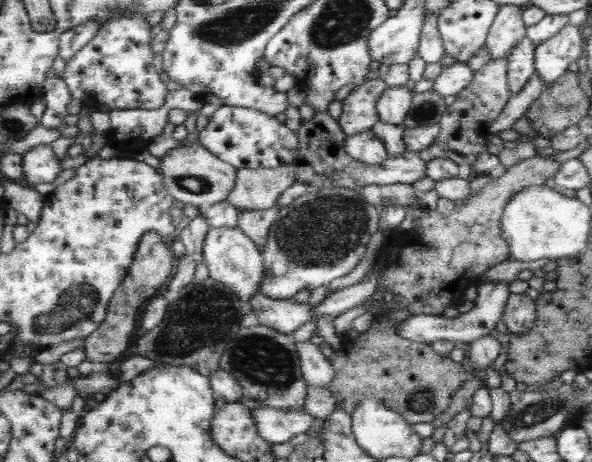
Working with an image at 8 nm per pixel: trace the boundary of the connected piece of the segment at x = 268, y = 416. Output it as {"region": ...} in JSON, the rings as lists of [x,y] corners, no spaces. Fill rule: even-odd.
{"region":[[[260,406],[255,409],[254,417],[258,432],[269,443],[287,443],[296,435],[305,434],[315,422],[321,421],[306,409],[277,409]]]}

